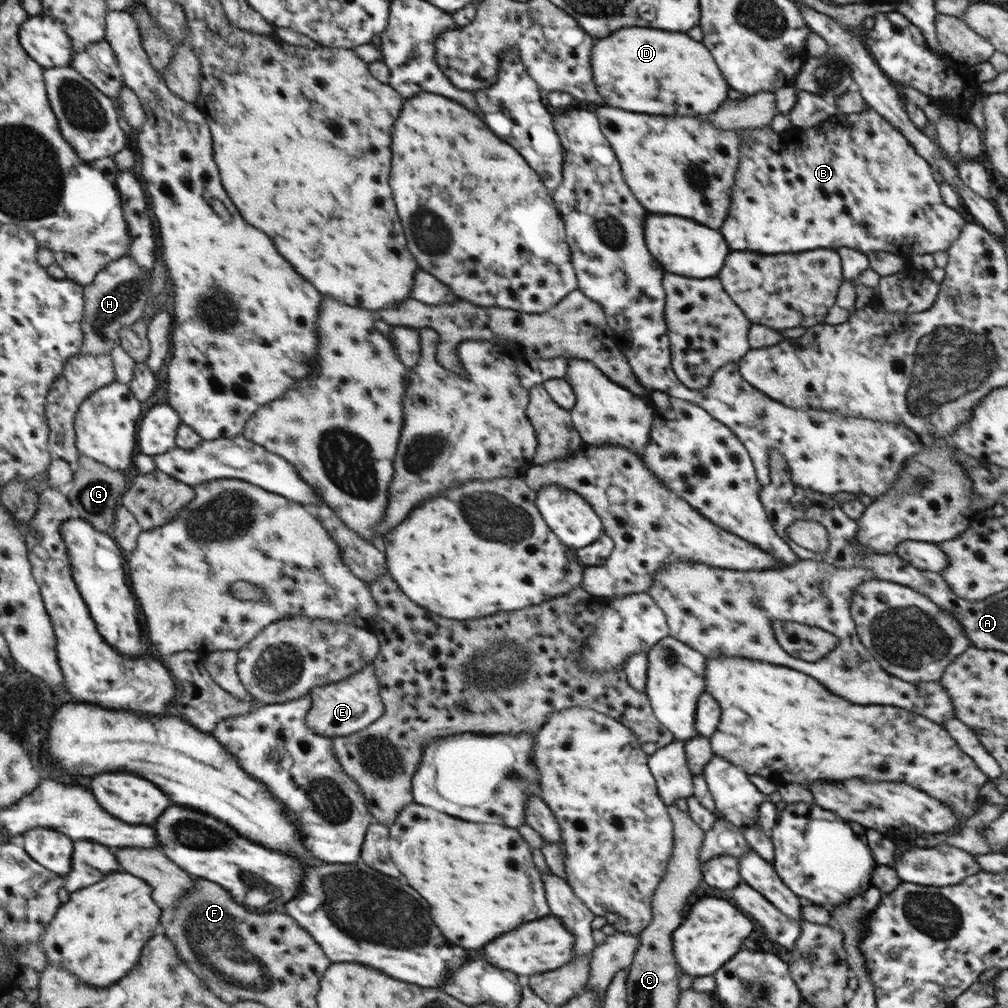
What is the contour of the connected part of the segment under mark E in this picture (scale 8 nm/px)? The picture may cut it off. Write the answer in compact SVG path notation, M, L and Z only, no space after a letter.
M372 663L366 665L362 671L357 670L352 677L347 678L344 681L314 688L310 693L313 695L314 706L310 709L307 716L307 722L309 722L309 726L312 726L314 730L317 730L320 734L328 737L350 736L355 732L370 726L370 724L375 720L378 720L385 711L384 703L382 703L382 700L379 698L379 689Z

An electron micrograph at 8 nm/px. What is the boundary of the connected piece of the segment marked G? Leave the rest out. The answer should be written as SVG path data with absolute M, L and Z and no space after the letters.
M80 456L80 470L77 477L67 490L70 502L77 510L77 516L89 520L98 530L107 530L116 522L116 512L120 508L120 498L128 493L128 478L122 470L116 470L94 458Z

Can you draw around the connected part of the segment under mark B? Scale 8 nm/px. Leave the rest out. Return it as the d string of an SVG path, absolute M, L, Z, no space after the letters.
M872 107L864 109L857 113L836 114L831 118L822 121L818 126L801 129L792 127L788 132L776 132L771 126L763 126L755 129L744 129L745 139L739 146L740 165L738 165L735 184L734 184L734 210L730 210L730 222L722 226L720 232L726 234L726 242L734 250L750 250L754 253L762 254L786 254L786 253L804 253L805 251L828 248L838 250L849 248L858 252L888 252L899 255L904 260L909 258L931 254L950 248L950 245L961 236L961 230L964 228L964 222L960 214L946 206L940 198L938 182L932 178L932 168L928 160L921 154L918 154L916 147L902 134L901 130L892 126L878 111Z

